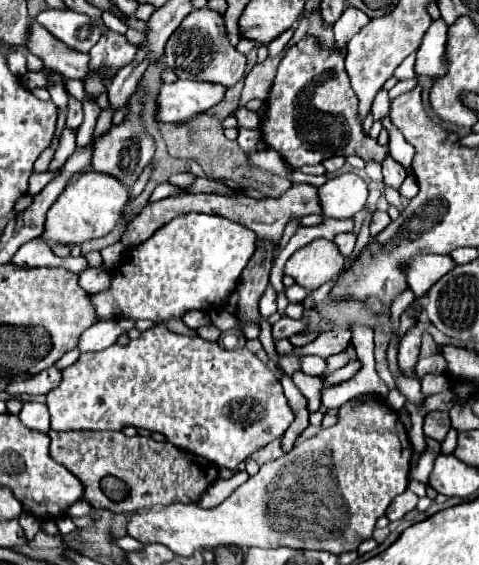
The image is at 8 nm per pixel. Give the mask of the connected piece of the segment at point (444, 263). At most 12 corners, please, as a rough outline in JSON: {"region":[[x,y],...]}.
{"region":[[451,256],[413,258],[407,284],[415,298],[457,264]]}

